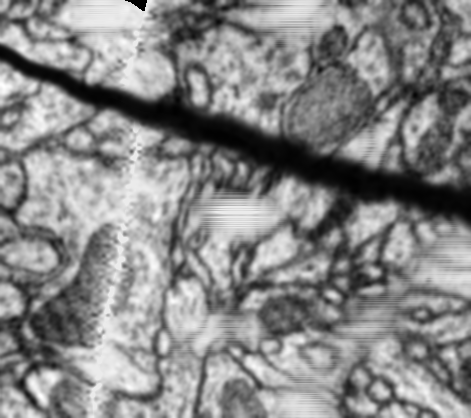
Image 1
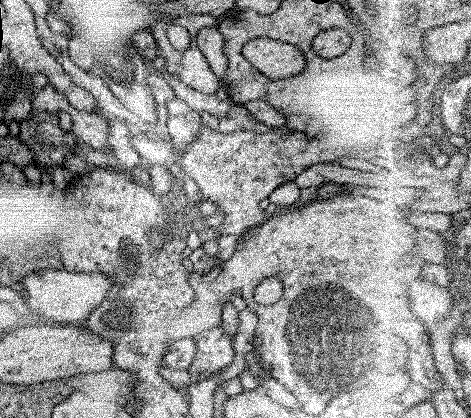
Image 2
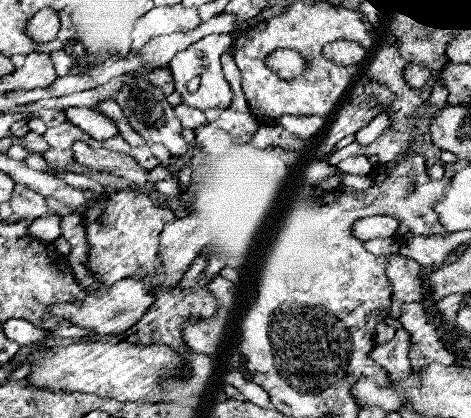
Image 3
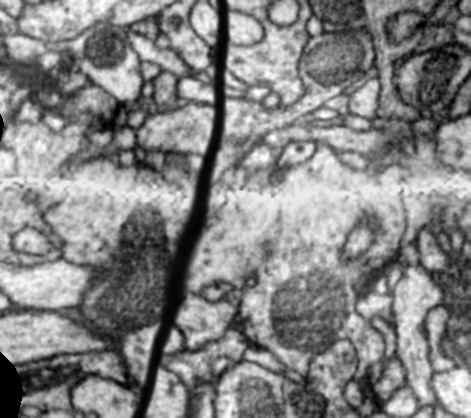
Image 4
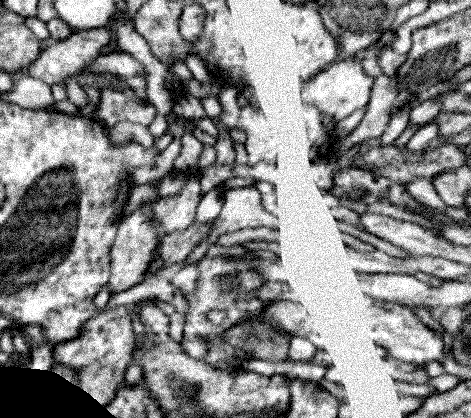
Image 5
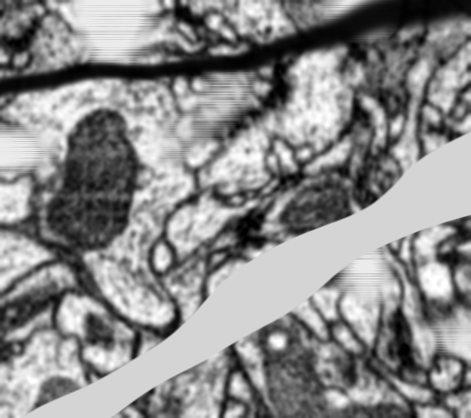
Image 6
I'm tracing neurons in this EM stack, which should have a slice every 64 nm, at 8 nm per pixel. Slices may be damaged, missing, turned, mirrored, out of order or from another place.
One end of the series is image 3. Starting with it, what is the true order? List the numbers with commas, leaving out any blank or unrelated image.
3, 2, 4, 6, 1, 5

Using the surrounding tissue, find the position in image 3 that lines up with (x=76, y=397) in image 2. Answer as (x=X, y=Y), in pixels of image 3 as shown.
(x=104, y=414)

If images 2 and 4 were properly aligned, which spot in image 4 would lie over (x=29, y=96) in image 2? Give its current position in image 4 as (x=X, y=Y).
(x=17, y=110)

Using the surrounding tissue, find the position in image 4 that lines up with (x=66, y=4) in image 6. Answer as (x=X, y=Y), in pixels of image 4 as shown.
(x=99, y=60)

